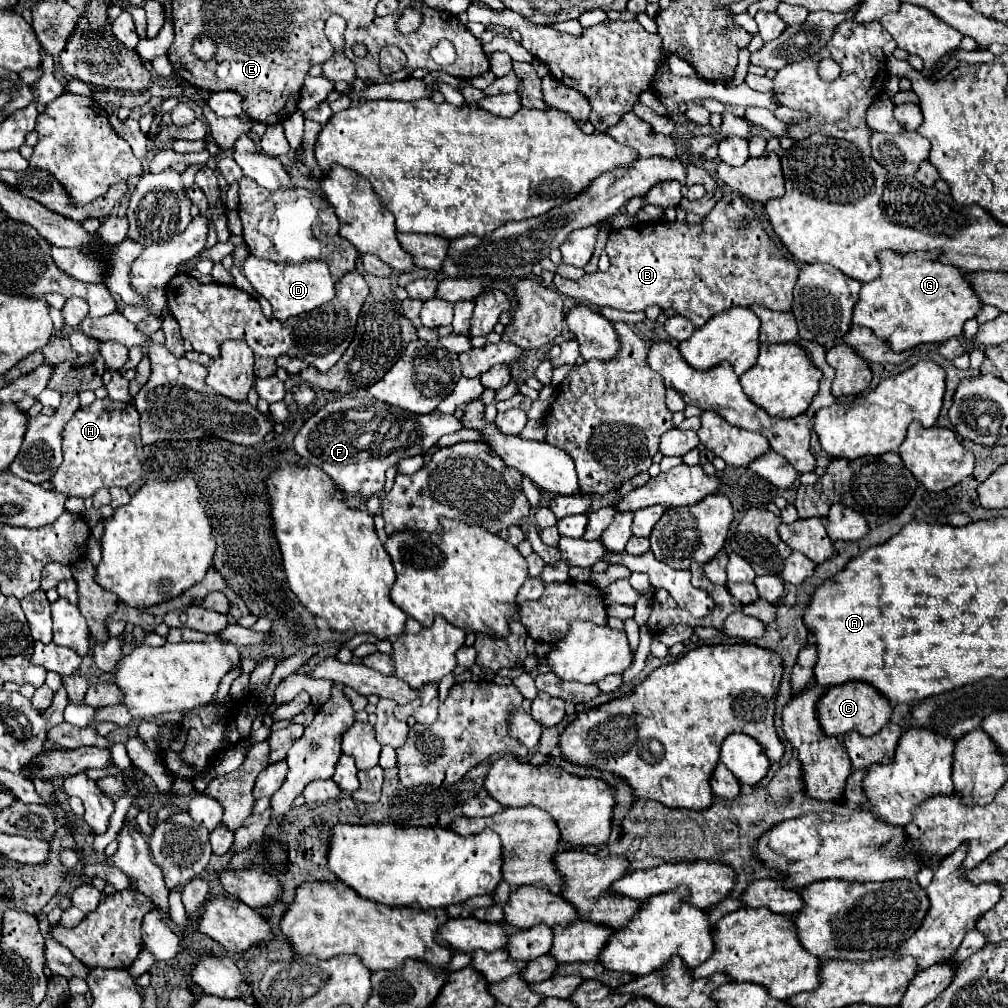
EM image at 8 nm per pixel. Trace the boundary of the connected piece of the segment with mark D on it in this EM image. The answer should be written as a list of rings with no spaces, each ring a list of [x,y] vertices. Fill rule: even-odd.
[[[248,256],[244,266],[244,276],[254,286],[258,294],[262,294],[272,304],[272,314],[278,320],[288,320],[292,316],[310,312],[326,302],[330,302],[334,292],[334,278],[328,270],[328,264],[314,260],[314,262],[302,262],[302,264],[286,264],[286,262],[270,262],[256,256]]]

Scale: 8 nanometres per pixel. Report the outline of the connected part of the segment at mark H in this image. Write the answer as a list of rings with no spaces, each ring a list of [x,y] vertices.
[[[110,398],[96,400],[80,408],[62,430],[64,462],[52,478],[54,490],[66,496],[88,498],[100,488],[128,488],[142,476],[142,442],[140,442],[140,414],[134,404],[114,402]]]

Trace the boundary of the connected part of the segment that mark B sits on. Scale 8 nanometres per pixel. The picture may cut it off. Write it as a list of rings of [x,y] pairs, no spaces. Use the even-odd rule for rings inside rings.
[[[728,190],[726,196],[712,208],[700,224],[688,222],[650,222],[636,224],[630,228],[610,232],[606,254],[610,256],[610,268],[606,272],[598,270],[594,274],[584,274],[580,280],[568,280],[554,276],[554,286],[558,292],[576,298],[586,306],[610,306],[624,312],[646,310],[652,304],[658,304],[662,310],[672,308],[680,316],[694,322],[696,328],[704,326],[714,314],[728,310],[730,306],[752,306],[760,304],[770,310],[786,312],[792,304],[792,288],[798,278],[798,264],[782,254],[778,244],[770,238],[760,212],[754,210],[742,196],[734,190]]]

